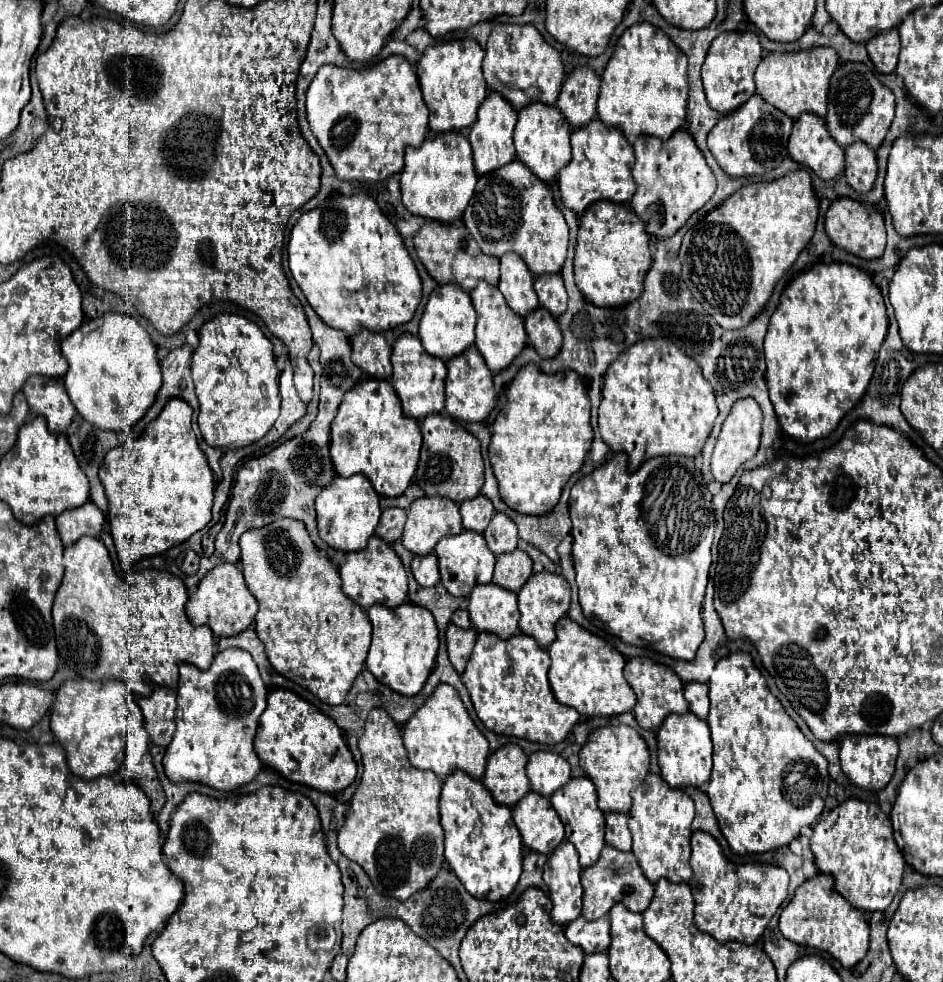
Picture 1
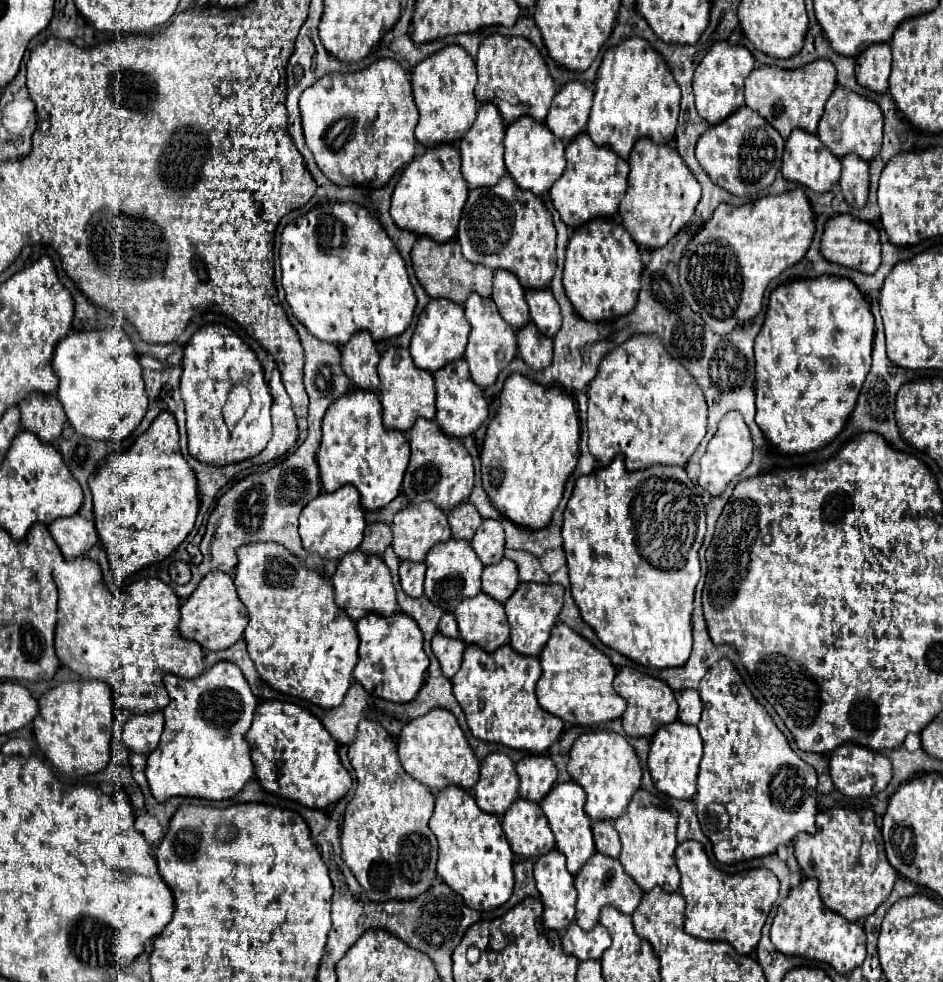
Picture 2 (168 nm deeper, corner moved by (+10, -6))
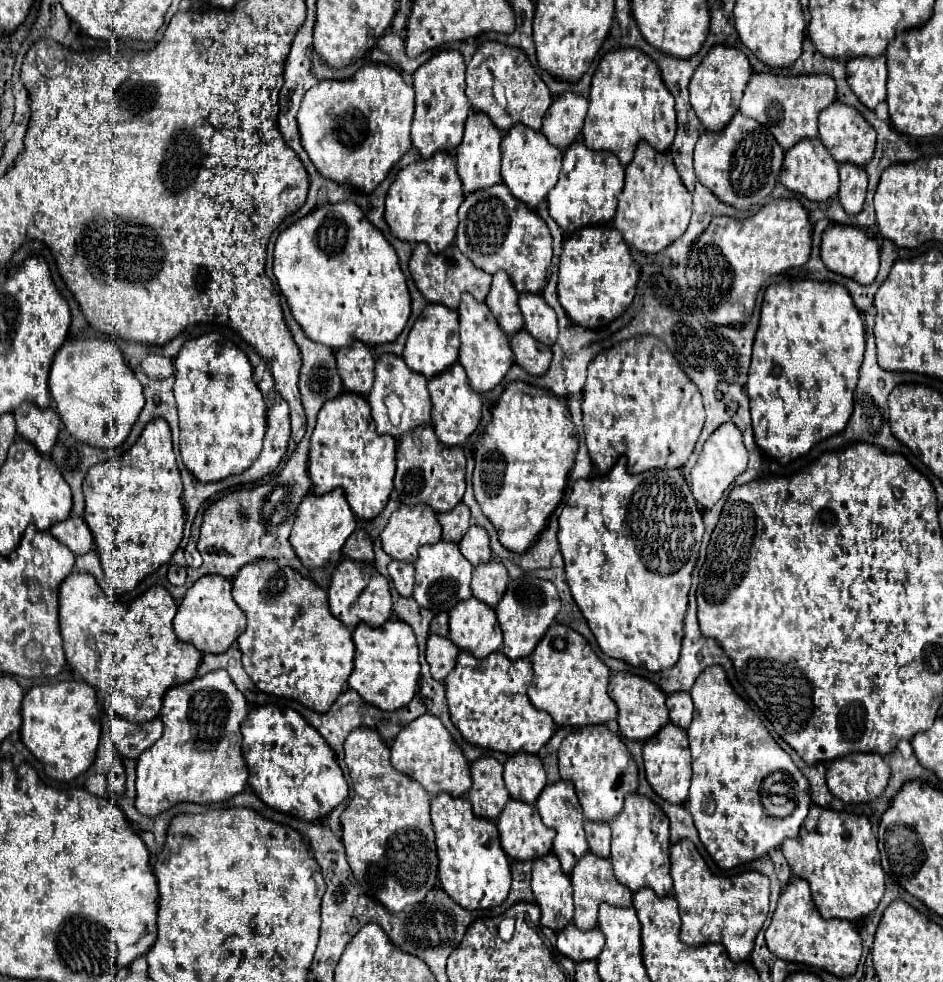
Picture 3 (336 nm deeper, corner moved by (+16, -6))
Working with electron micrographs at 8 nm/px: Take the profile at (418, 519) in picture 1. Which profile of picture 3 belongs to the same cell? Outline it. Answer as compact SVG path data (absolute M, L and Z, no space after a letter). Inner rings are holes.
M414 504L414 506L400 506L388 520L388 526L384 528L384 532L380 534L382 540L382 548L388 556L392 556L394 560L402 560L402 562L414 562L418 556L418 548L424 544L436 544L440 542L440 522L436 518L436 512L432 508L428 508L426 504Z

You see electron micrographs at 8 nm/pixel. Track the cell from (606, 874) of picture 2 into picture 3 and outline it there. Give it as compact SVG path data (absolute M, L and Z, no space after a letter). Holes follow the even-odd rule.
M588 852L574 866L570 880L572 880L572 888L574 888L574 908L576 908L574 910L574 926L578 926L580 930L590 930L592 926L596 926L596 912L602 902L608 902L618 908L632 906L632 892L628 886L624 886L616 880L616 876L612 872L612 862L606 858L600 858L592 852Z

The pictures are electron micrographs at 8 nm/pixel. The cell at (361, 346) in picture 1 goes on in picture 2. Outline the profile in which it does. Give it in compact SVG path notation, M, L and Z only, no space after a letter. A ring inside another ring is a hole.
M358 332L352 336L348 344L340 348L340 352L342 352L342 370L352 382L368 392L378 390L380 379L376 374L376 366L380 354L374 346L372 336L366 332Z

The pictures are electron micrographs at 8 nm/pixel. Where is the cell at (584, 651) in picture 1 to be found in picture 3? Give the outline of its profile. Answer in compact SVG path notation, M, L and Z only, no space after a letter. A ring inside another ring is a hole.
M552 624L540 644L530 654L534 666L534 680L528 688L530 702L552 716L560 726L590 726L606 724L618 716L616 702L608 696L608 666L596 656L584 636L568 626Z

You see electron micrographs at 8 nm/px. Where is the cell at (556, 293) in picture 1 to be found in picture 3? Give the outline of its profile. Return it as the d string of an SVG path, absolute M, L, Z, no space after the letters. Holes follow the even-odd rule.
M520 294L520 308L526 320L526 330L546 346L552 346L558 336L556 312L544 304L540 294Z

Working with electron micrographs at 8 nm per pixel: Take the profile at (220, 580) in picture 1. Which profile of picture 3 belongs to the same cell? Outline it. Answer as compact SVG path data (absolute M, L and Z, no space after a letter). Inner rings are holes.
M204 576L198 578L196 584L186 592L182 604L178 606L178 614L174 616L174 632L182 642L190 642L204 654L220 654L228 650L236 638L246 628L246 616L230 594L232 582L222 576Z

